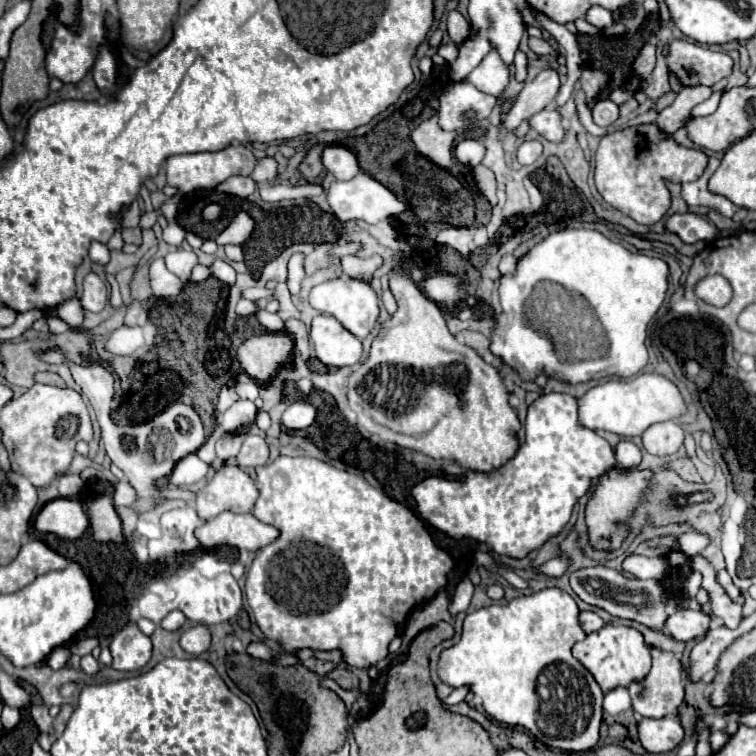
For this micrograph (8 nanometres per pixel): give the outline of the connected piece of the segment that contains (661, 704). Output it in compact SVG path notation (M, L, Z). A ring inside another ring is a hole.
M652 649L652 669L640 683L628 685L632 707L642 717L666 717L678 711L684 701L682 665L674 653Z

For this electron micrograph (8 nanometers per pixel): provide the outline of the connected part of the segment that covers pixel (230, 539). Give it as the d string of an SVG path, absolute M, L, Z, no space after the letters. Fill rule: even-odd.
M224 511L218 517L206 521L202 527L198 527L194 535L204 549L230 545L238 549L258 551L260 547L276 539L278 531L272 525L258 521L252 513L236 515L236 513Z

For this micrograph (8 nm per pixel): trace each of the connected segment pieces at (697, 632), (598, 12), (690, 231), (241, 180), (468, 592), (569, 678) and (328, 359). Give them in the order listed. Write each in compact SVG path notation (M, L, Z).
M678 609L672 613L664 625L664 633L676 641L692 641L696 637L704 637L710 627L710 615L704 611Z
M592 7L588 13L586 13L586 21L596 25L596 27L602 27L602 29L608 29L614 25L614 19L612 19L612 13L602 9L602 7Z
M674 213L666 219L666 229L676 233L684 243L712 241L716 237L716 227L696 213Z
M228 177L226 181L218 183L216 189L222 193L236 195L236 197L248 197L250 193L254 193L256 183L250 177Z
M464 577L456 587L456 593L454 593L454 599L452 599L452 605L450 605L450 613L456 615L460 611L466 611L468 605L470 605L472 593L474 593L474 585L468 577Z
M542 589L528 597L518 597L504 607L482 607L468 613L460 641L440 655L438 673L450 687L468 685L472 693L482 699L482 707L500 723L524 727L546 747L564 751L588 751L600 739L602 723L602 689L590 671L572 657L572 645L582 641L586 633L578 623L578 607L574 599L558 589Z
M318 315L312 319L310 339L316 347L316 357L324 365L354 365L362 357L360 339L344 329L342 323L332 315Z

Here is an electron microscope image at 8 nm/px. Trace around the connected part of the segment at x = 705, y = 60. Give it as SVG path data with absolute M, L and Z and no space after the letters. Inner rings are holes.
M675 40L668 49L668 69L682 85L708 85L732 73L732 59L728 53L710 51L692 40Z

